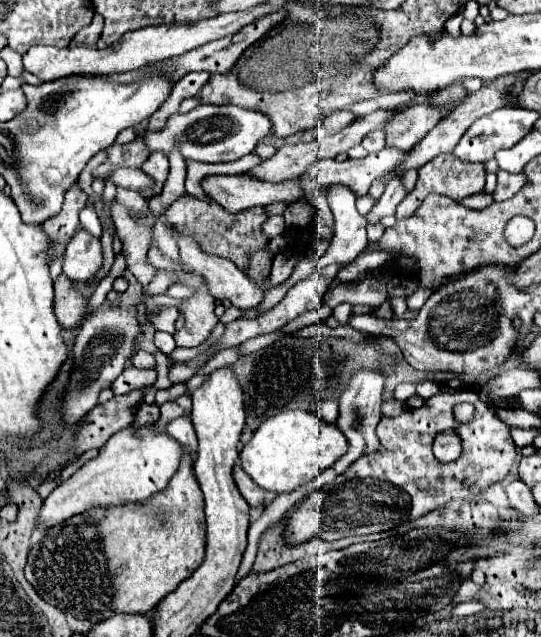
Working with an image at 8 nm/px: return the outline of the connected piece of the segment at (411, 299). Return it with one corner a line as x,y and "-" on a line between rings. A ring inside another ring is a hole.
419,287
417,291
413,291
413,293
407,297
407,307
409,307
411,311
413,311
413,309
417,311
417,309
423,307
423,303
431,297
431,293
433,293
433,291
429,291
429,289
421,289
421,287

